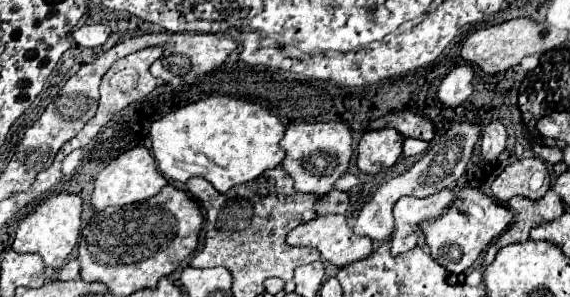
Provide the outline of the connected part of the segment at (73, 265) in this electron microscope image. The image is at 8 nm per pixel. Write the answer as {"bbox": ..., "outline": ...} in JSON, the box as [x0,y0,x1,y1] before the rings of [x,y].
{"bbox":[59,259,79,281],"outline":[[[77,259],[67,261],[67,263],[61,267],[61,271],[59,271],[59,279],[61,279],[61,281],[79,279],[79,261],[77,261]]]}

